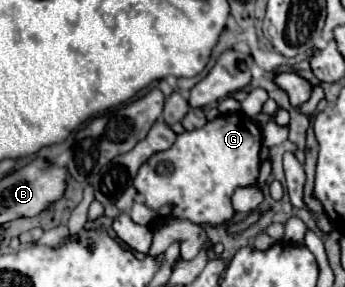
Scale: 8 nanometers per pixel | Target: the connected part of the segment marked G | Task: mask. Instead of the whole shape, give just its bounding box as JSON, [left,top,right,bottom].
[133,112,263,228]

